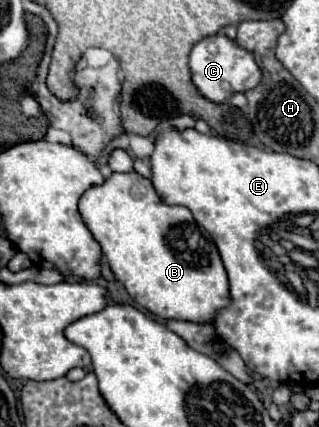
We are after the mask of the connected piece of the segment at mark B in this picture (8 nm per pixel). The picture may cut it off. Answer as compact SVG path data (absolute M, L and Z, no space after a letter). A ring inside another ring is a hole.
M135 171L113 173L103 185L89 187L79 199L83 223L103 249L113 275L125 285L129 295L147 311L163 319L185 319L195 323L213 321L215 313L229 303L227 273L209 233L193 219L191 211L181 205L163 203L151 181Z

